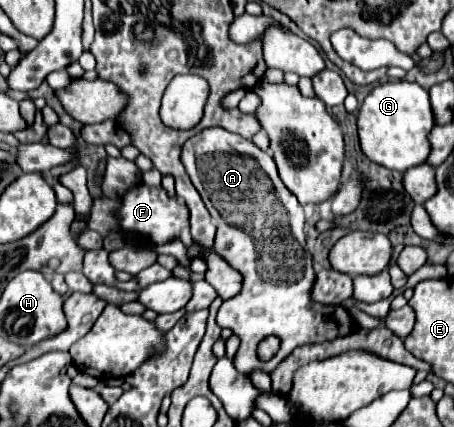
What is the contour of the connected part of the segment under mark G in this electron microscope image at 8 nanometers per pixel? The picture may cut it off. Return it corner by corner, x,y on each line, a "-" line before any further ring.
385,82
371,90
363,100
357,116
361,152
375,164
405,172
417,164
423,164
431,146
427,134
433,128
433,112
429,94
415,82

